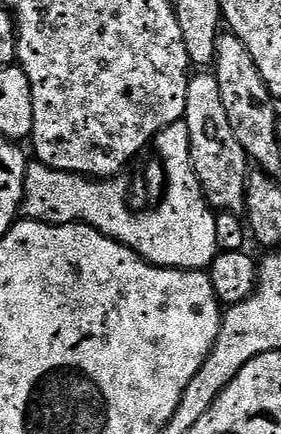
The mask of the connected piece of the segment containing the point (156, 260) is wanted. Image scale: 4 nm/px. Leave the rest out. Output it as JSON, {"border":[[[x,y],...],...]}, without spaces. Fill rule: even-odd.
{"border":[[[186,122],[170,124],[153,141],[153,148],[159,151],[158,159],[165,173],[165,191],[156,208],[148,212],[134,212],[127,201],[127,184],[123,178],[92,178],[78,176],[75,172],[62,172],[45,164],[31,162],[27,165],[27,183],[25,185],[25,204],[31,212],[30,219],[43,224],[88,224],[101,234],[113,238],[133,250],[142,260],[156,264],[158,268],[185,268],[188,270],[207,270],[221,252],[217,232],[217,212],[207,203],[201,182],[195,173],[195,163],[191,157],[191,135]]]}

